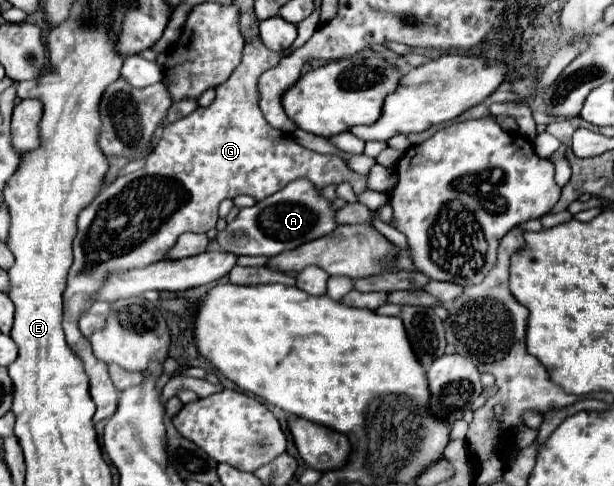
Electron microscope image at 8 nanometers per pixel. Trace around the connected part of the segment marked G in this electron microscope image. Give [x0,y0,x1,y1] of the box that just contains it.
[64,37,366,423]

